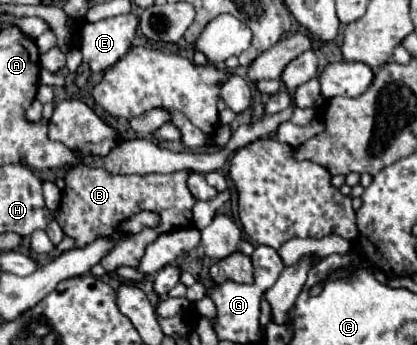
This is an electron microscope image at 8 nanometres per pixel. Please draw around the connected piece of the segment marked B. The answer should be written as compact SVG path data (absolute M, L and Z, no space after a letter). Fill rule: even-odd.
M80 162L71 166L64 177L64 190L58 206L58 224L62 226L64 234L74 240L76 248L84 248L92 244L96 238L110 238L114 242L112 250L100 260L106 272L114 272L118 266L138 266L144 250L148 244L152 244L160 234L172 232L178 228L192 228L192 206L196 198L190 194L186 180L186 170L172 172L172 174L112 174L106 168L88 166ZM150 210L160 216L158 226L154 228L142 228L136 234L124 234L120 230L120 224L134 214Z

